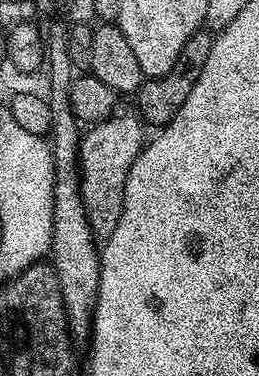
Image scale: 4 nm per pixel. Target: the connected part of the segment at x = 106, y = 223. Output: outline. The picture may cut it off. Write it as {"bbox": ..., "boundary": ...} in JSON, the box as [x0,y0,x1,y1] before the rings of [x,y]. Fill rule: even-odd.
{"bbox":[79,111,145,238],"boundary":[[[134,111],[122,112],[90,125],[82,133],[79,142],[79,193],[89,218],[89,226],[99,238],[109,237],[113,230],[117,230],[125,202],[127,175],[145,147],[144,121]]]}

